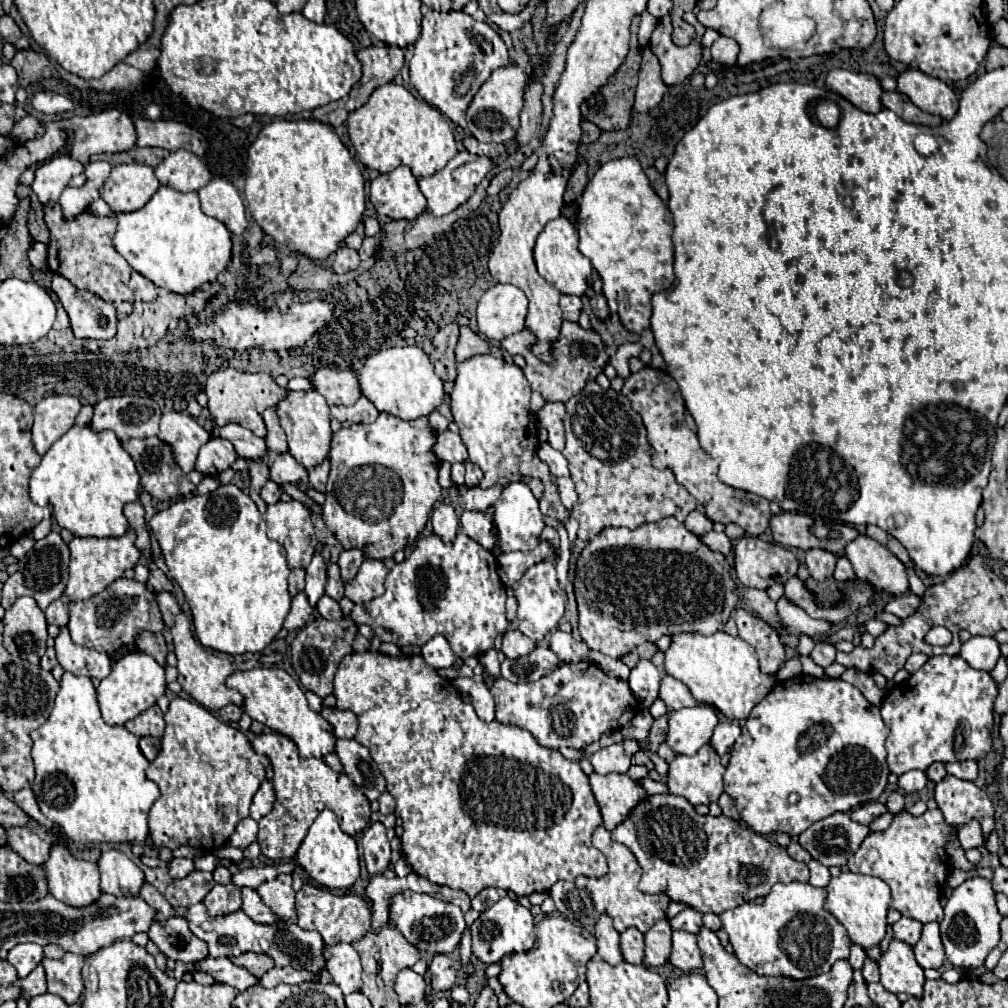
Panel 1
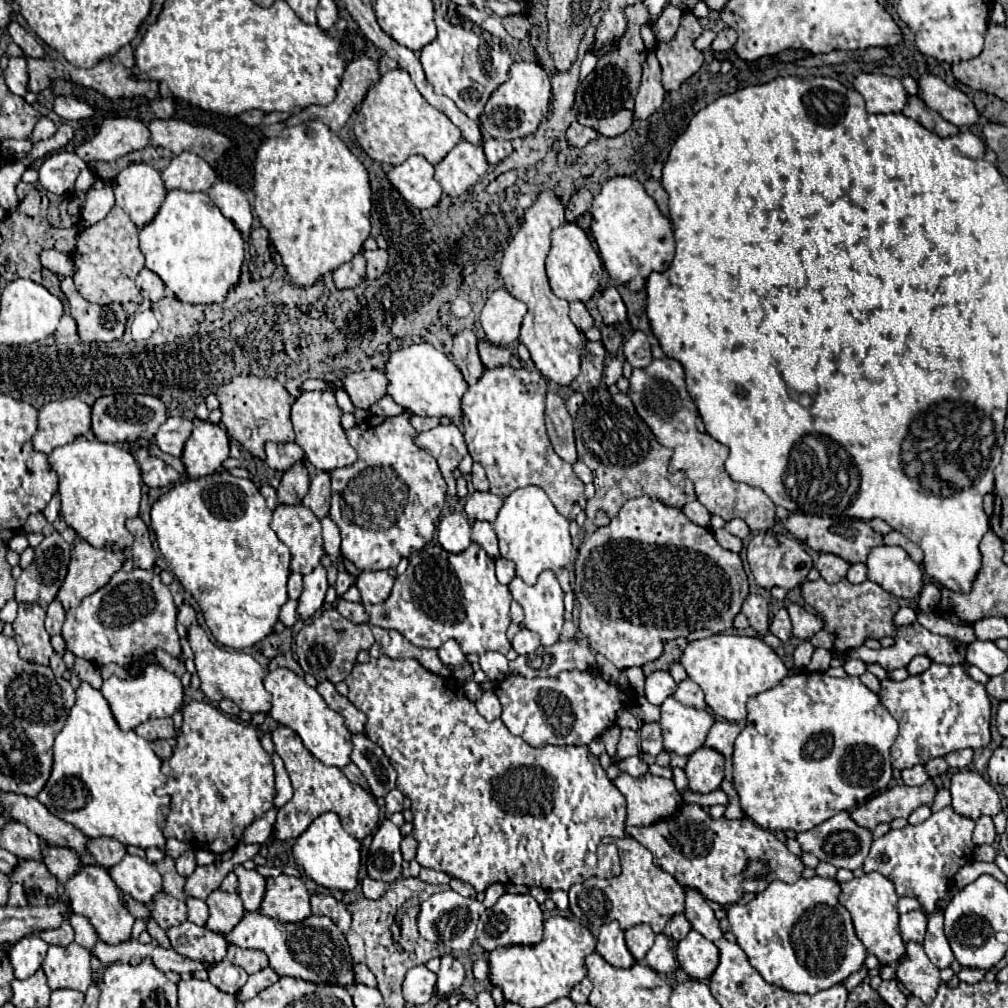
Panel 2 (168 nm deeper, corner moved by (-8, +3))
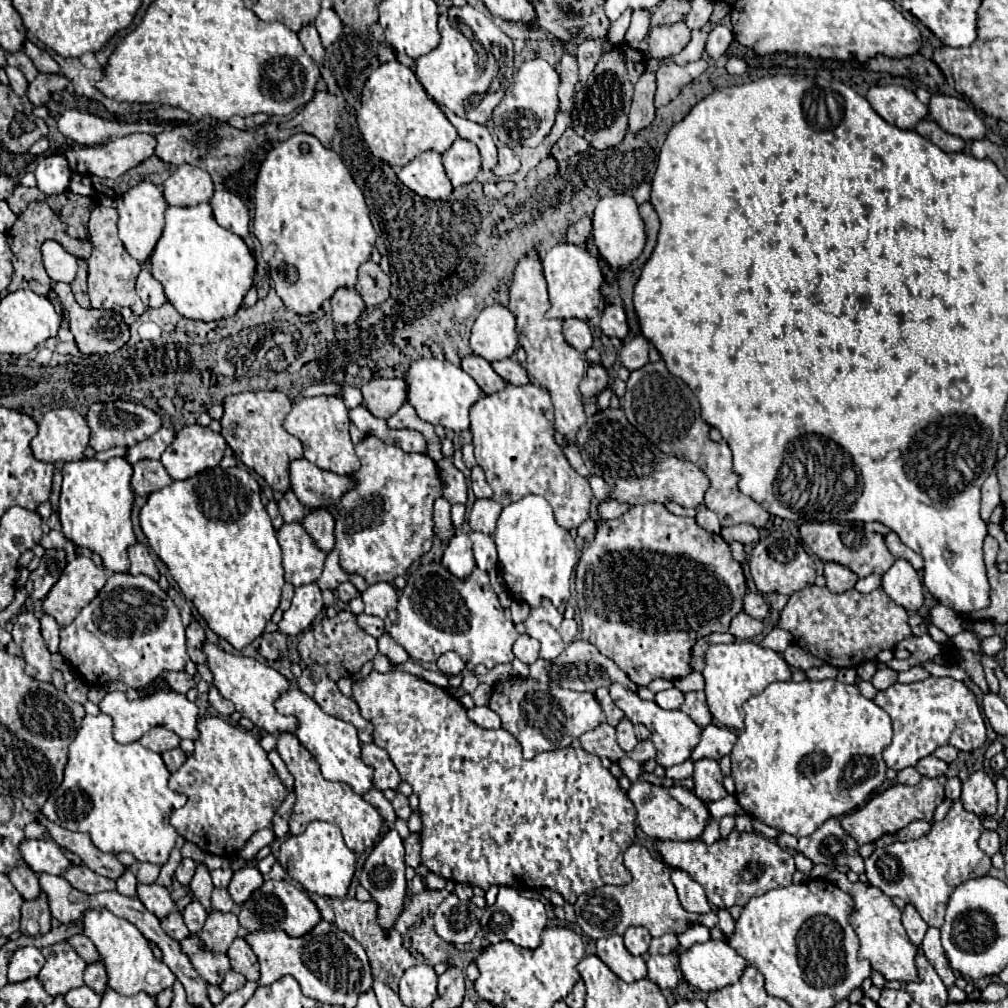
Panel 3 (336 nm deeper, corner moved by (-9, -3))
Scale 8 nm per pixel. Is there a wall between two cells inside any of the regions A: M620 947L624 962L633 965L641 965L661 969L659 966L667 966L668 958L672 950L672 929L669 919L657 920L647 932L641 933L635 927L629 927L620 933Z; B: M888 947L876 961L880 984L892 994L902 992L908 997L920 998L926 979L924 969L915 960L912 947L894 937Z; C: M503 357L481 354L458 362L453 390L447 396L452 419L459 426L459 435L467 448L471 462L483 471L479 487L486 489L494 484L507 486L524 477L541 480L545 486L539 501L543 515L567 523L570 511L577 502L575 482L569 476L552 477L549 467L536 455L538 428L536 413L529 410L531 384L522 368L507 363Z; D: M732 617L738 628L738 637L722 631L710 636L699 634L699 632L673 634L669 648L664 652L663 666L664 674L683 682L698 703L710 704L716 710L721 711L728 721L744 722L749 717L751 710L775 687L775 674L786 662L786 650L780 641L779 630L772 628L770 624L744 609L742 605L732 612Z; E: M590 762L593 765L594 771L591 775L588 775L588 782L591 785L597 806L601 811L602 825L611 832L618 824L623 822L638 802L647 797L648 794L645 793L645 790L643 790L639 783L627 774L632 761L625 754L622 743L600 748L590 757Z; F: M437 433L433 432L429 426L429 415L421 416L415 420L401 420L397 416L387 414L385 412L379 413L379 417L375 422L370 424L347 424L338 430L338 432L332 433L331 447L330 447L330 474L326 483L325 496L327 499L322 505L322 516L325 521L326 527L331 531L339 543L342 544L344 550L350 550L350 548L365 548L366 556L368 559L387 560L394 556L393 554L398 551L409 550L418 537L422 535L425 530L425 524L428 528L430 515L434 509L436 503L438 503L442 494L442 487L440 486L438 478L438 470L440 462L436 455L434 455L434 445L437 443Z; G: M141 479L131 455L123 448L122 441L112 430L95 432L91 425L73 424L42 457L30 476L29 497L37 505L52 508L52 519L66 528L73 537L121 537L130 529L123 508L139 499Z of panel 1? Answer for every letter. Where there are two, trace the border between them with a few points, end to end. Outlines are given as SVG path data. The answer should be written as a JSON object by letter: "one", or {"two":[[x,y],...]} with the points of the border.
{"A":{"two":[[644,933],[644,948],[644,963]]},"B":"one","C":{"two":[[553,477],[552,479],[557,488],[560,501],[570,510]]},"D":{"two":[[737,637],[744,639],[756,651],[759,669],[764,674],[774,676]]},"E":{"two":[[594,771],[602,774],[626,773]]},"F":"one","G":"one"}

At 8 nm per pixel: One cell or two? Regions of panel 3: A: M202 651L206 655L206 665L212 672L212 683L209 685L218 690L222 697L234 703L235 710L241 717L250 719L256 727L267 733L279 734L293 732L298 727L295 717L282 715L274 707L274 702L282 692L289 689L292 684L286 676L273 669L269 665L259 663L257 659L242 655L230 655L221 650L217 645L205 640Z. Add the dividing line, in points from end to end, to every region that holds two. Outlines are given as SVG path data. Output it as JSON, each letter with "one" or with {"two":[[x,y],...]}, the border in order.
{"A":"one"}

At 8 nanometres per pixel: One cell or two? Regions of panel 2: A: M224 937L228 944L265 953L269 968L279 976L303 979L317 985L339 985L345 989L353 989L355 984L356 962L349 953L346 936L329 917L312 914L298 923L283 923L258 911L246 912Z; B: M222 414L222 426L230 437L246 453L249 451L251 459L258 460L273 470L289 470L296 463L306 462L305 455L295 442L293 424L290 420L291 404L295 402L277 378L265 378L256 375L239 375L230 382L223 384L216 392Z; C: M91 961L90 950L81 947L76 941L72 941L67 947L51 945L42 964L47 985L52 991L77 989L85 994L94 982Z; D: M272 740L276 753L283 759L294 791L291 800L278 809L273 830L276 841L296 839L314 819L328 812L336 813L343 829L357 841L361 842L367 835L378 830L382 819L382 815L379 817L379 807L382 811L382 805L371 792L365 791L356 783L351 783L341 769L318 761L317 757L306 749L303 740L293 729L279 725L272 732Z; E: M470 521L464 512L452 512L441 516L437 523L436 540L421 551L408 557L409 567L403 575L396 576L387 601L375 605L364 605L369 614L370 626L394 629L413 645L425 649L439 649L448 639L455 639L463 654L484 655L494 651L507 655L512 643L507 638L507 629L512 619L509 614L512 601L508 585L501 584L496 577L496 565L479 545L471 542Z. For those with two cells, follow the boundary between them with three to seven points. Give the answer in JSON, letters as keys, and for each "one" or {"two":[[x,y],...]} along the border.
{"A":"one","B":{"two":[[294,442],[278,443],[269,441],[264,446],[264,462]]},"C":"one","D":"one","E":{"two":[[435,540],[446,550],[453,553],[465,550],[471,542]]}}

